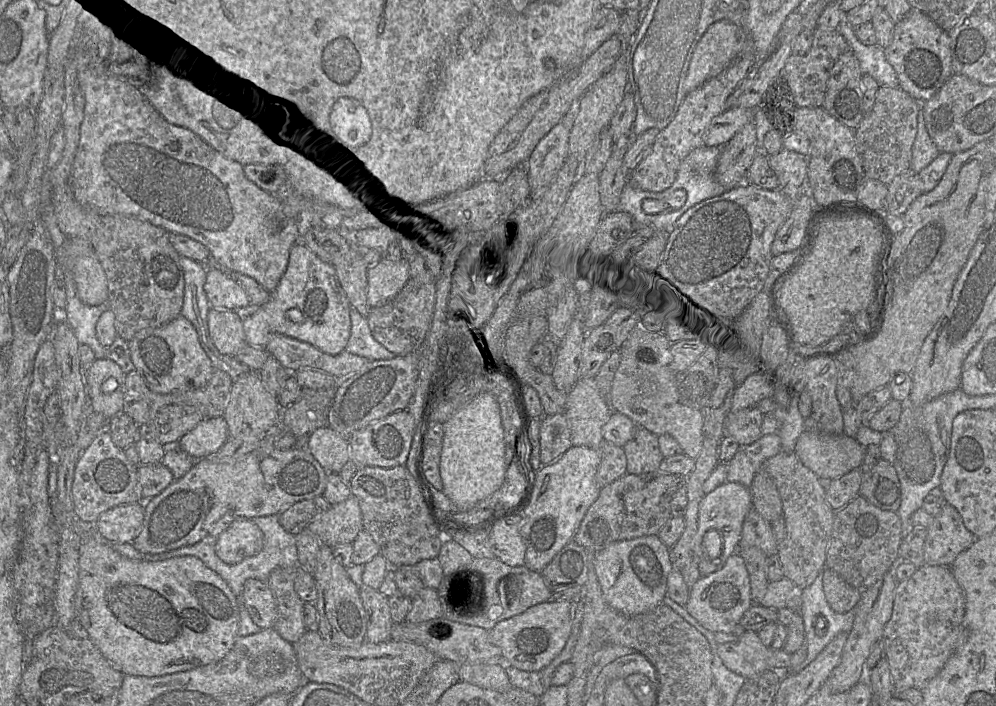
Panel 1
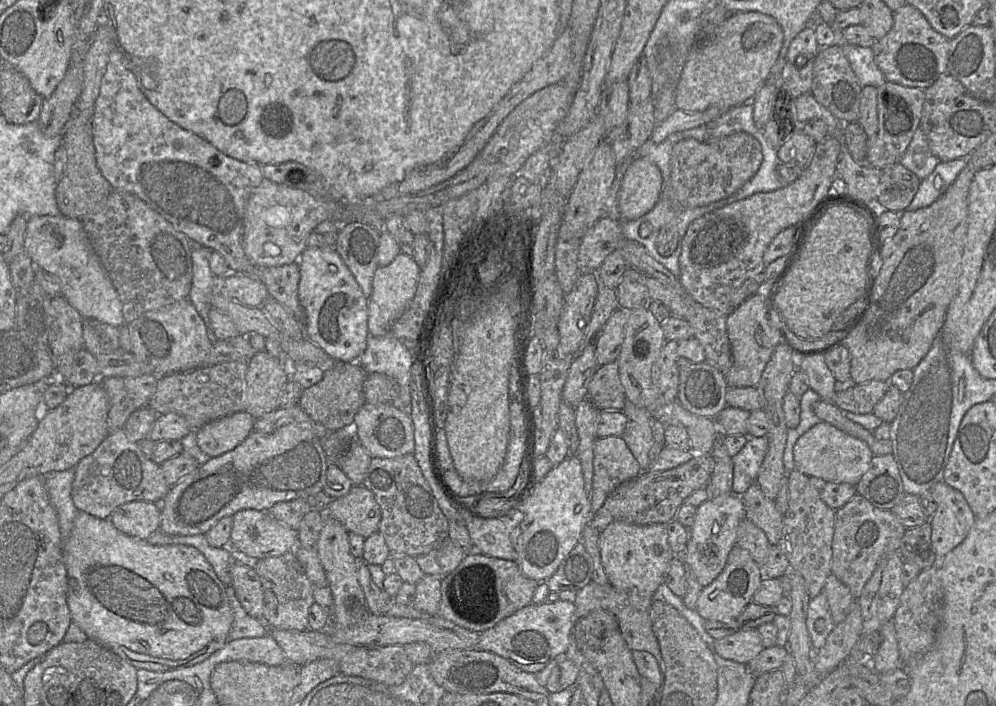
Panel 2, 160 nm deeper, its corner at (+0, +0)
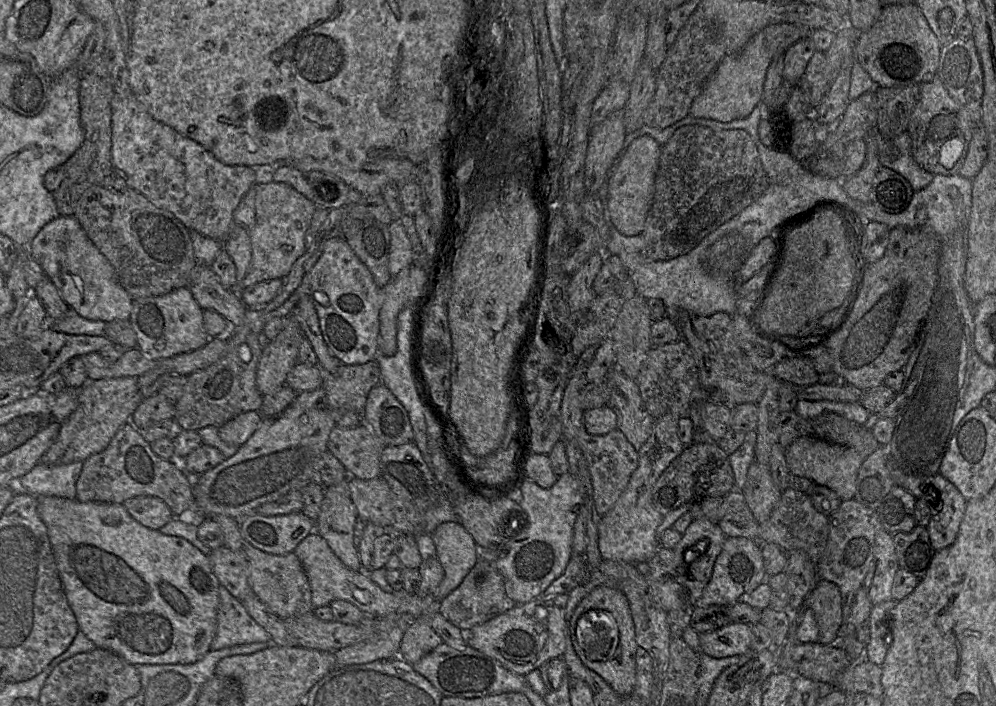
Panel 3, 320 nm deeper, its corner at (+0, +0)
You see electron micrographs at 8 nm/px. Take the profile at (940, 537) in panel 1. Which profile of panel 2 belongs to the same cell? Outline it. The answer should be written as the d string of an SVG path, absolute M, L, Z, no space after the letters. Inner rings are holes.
M944 481L934 484L929 492L937 504L929 523L932 546L940 561L964 541L976 519L963 494Z

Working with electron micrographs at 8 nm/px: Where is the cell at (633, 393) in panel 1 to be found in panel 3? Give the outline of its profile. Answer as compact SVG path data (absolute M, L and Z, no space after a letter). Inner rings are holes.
M635 295L624 303L607 338L613 342L616 367L627 377L635 380L642 363L653 347L653 324L647 299Z

